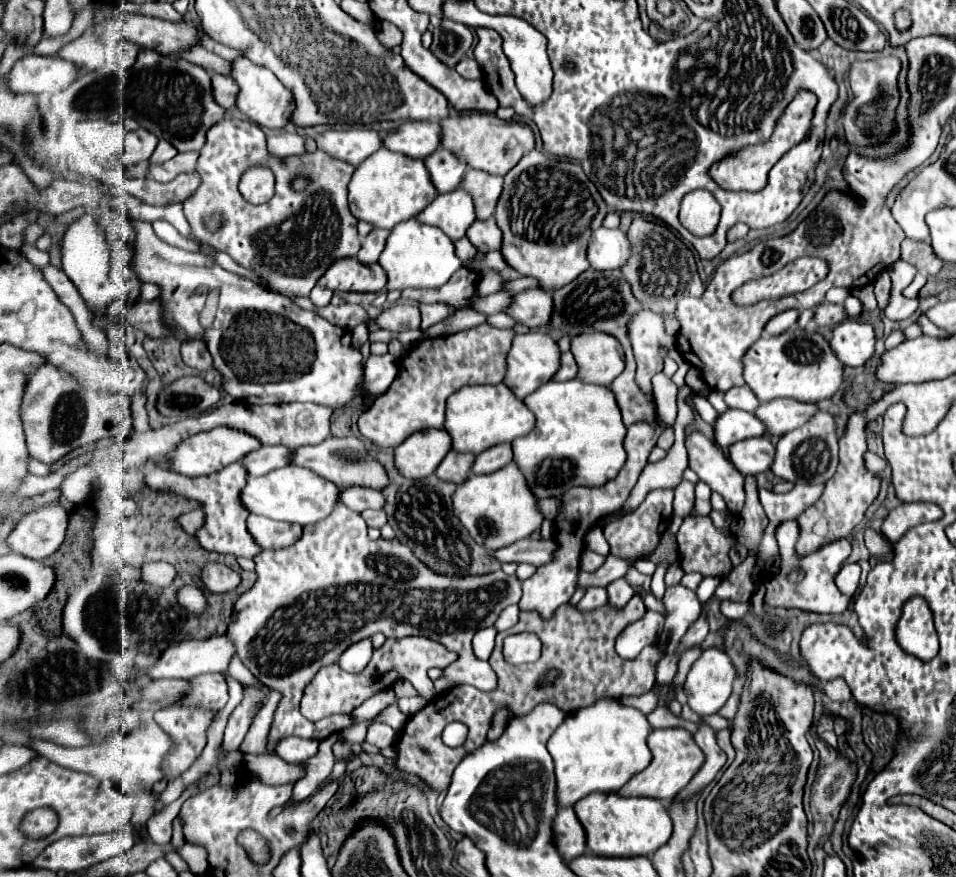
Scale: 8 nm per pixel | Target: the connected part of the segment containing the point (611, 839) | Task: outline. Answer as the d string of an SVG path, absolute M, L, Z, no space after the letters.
M588 794L574 806L586 832L586 844L596 856L652 856L672 836L668 810L656 798L624 798L620 794Z

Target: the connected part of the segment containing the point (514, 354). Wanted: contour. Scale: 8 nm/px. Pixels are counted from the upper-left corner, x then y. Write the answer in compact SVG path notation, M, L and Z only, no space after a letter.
M540 332L518 334L508 354L508 372L506 372L504 384L512 388L518 398L524 400L528 394L532 394L542 384L552 380L552 376L556 374L556 368L560 368L560 350L558 350L558 344L548 334L540 334Z

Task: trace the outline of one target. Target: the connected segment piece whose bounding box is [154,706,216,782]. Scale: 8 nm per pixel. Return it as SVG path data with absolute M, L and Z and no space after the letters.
M170 706L170 708L158 710L154 714L154 720L160 724L160 728L166 734L170 734L172 740L174 740L174 750L172 750L172 754L164 762L164 772L166 772L166 780L168 782L172 778L180 776L180 772L188 770L192 766L192 762L198 758L198 754L202 754L207 743L206 731L215 714L216 712L199 708L198 706Z

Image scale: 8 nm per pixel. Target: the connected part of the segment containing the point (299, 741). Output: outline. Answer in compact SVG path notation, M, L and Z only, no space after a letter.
M288 736L288 738L282 738L280 744L276 744L276 754L290 764L298 764L302 760L308 760L316 752L318 752L318 740Z

